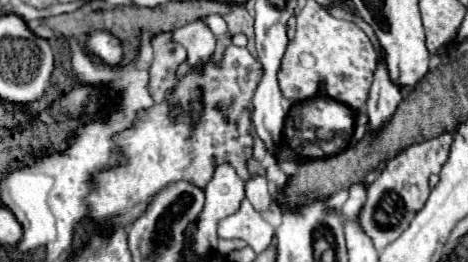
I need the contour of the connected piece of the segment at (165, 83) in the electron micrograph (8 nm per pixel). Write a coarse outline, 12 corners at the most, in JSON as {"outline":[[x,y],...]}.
{"outline":[[169,34],[153,36],[155,60],[149,88],[165,102],[177,86],[175,72],[187,58]]}

